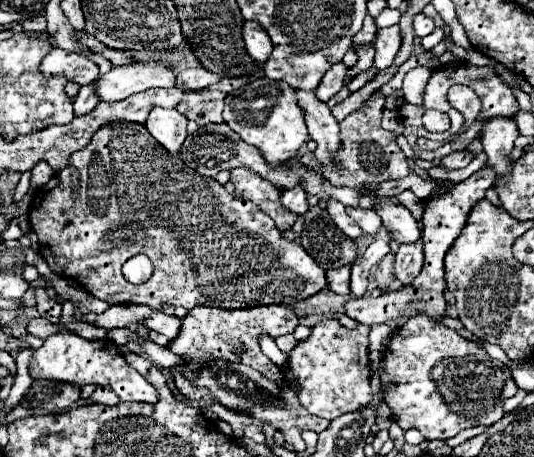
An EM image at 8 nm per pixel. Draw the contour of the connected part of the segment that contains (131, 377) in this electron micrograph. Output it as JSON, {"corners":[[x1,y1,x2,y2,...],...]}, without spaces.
{"corners":[[54,333,44,339,44,345,34,351,30,361,30,375,34,379,54,379,54,381,68,381,74,385,108,385,122,401,144,401,156,403,158,391,136,371,132,369,126,359,120,355,118,347,112,341,88,341,76,333]]}

